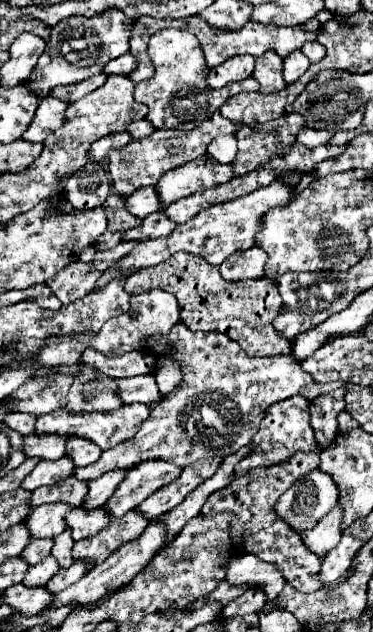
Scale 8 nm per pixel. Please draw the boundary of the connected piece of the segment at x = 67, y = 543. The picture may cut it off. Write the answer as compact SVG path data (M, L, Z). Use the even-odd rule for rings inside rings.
M66 529L64 533L60 533L54 539L52 555L56 557L56 561L60 563L60 567L68 567L70 565L70 561L72 561L72 547L74 547L74 541L70 537L70 529Z

